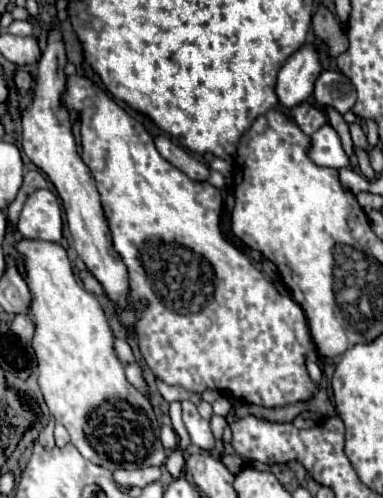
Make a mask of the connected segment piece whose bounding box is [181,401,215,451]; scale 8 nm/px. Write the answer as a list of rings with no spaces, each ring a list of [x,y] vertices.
[[[183,401],[183,423],[189,431],[189,437],[193,441],[193,445],[205,449],[205,451],[211,451],[215,447],[215,437],[211,433],[211,427],[209,427],[209,421],[203,419],[199,413],[197,413],[197,407],[195,403],[191,401]]]

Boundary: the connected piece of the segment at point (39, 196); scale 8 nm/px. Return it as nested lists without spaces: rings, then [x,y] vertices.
[[[37,189],[31,193],[19,215],[17,231],[25,239],[41,241],[61,241],[63,237],[63,217],[57,197],[49,189]]]

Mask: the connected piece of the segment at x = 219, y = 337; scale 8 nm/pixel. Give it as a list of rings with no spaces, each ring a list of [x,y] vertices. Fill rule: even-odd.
[[[71,75],[67,79],[67,91],[63,97],[63,103],[67,109],[75,109],[81,115],[81,139],[83,139],[83,161],[85,165],[91,169],[91,173],[95,175],[97,181],[97,189],[101,193],[101,203],[103,203],[103,211],[105,217],[109,221],[109,227],[113,231],[113,245],[115,251],[123,257],[127,269],[129,269],[129,281],[131,281],[131,299],[139,301],[139,299],[147,299],[149,305],[147,307],[139,307],[139,321],[135,325],[135,333],[137,333],[137,343],[141,349],[143,359],[147,361],[149,369],[153,371],[153,375],[161,381],[165,381],[167,385],[181,385],[189,391],[197,391],[203,393],[205,389],[217,389],[223,391],[243,403],[251,403],[251,405],[261,405],[261,407],[283,407],[283,405],[291,405],[297,401],[305,401],[313,395],[313,391],[317,389],[315,383],[309,379],[307,373],[307,353],[313,347],[311,335],[309,335],[309,325],[307,325],[307,317],[303,313],[303,309],[287,295],[281,295],[271,281],[267,281],[263,277],[263,273],[259,269],[253,267],[253,263],[249,261],[247,255],[243,255],[239,249],[235,249],[231,243],[227,243],[221,235],[221,227],[219,227],[219,215],[221,215],[221,193],[217,187],[213,187],[211,183],[197,183],[191,181],[189,177],[185,177],[185,173],[181,173],[177,167],[173,167],[169,161],[165,161],[159,151],[153,145],[153,137],[145,131],[145,127],[135,121],[123,107],[119,107],[113,97],[109,97],[101,87],[97,87],[95,83],[91,83],[87,77],[79,77],[79,75]]]

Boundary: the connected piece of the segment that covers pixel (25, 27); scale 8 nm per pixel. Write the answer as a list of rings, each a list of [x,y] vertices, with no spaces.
[[[13,21],[7,27],[7,31],[11,35],[31,35],[33,33],[33,25],[31,25],[31,21]]]

